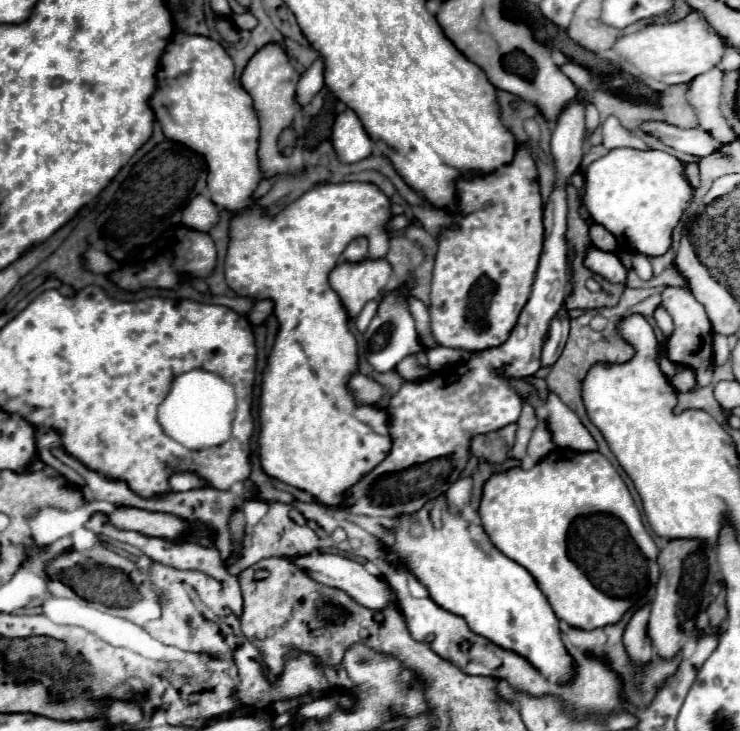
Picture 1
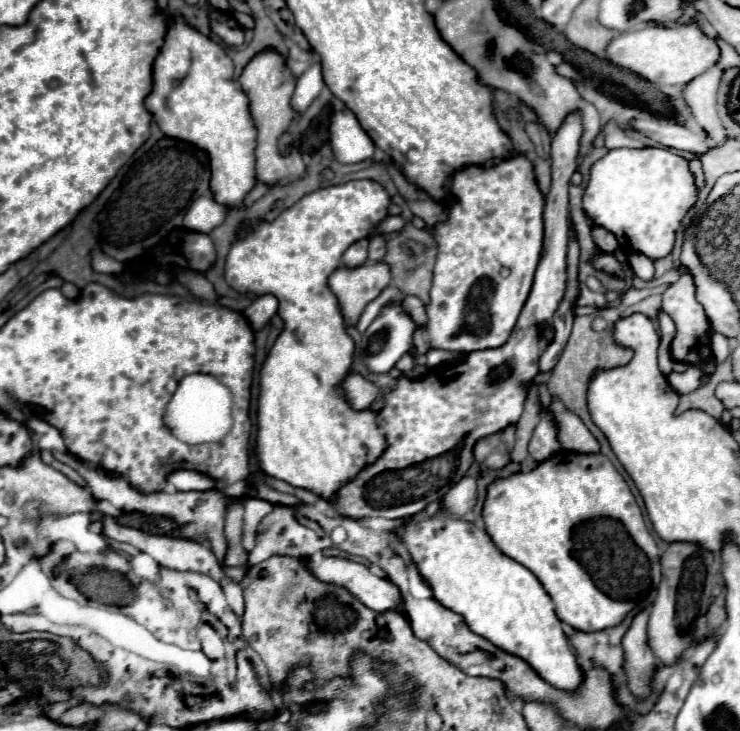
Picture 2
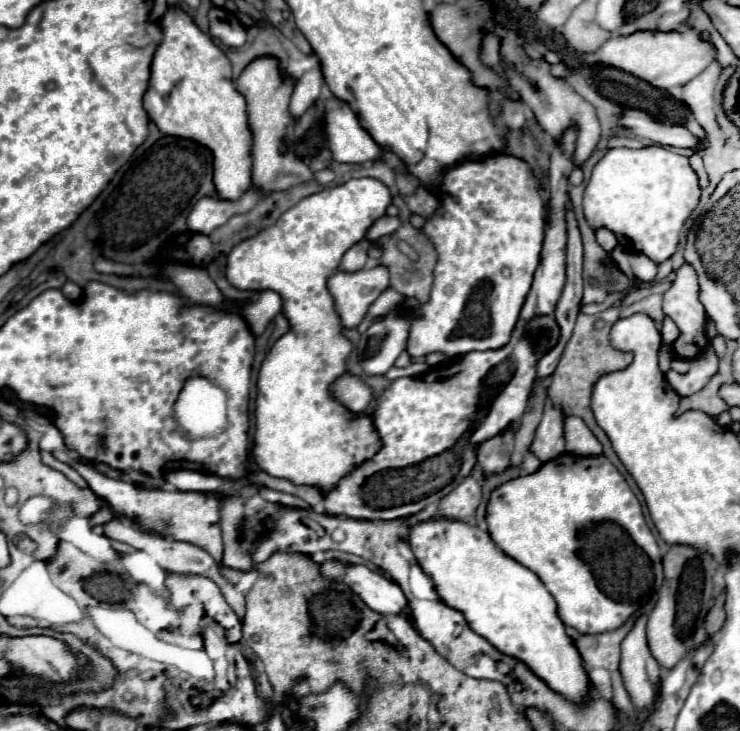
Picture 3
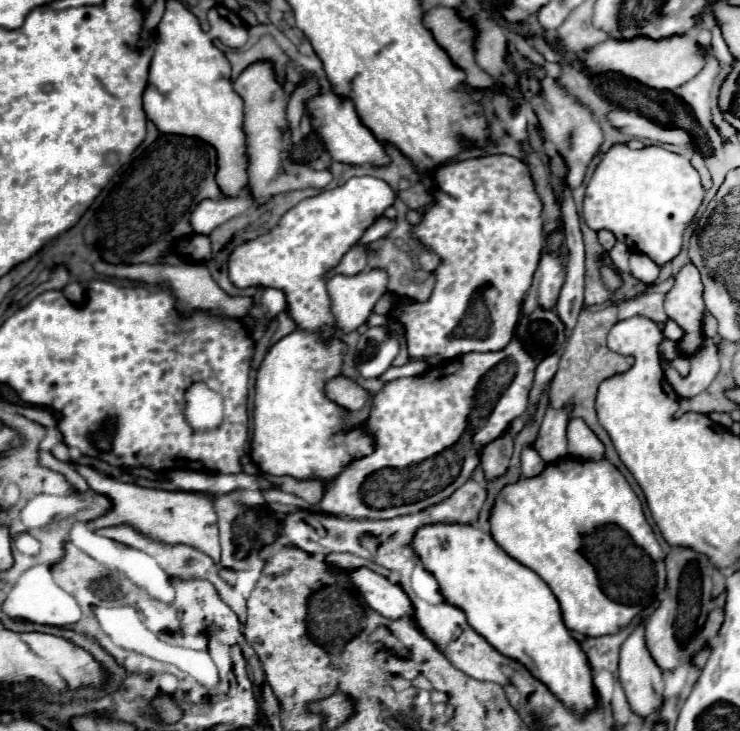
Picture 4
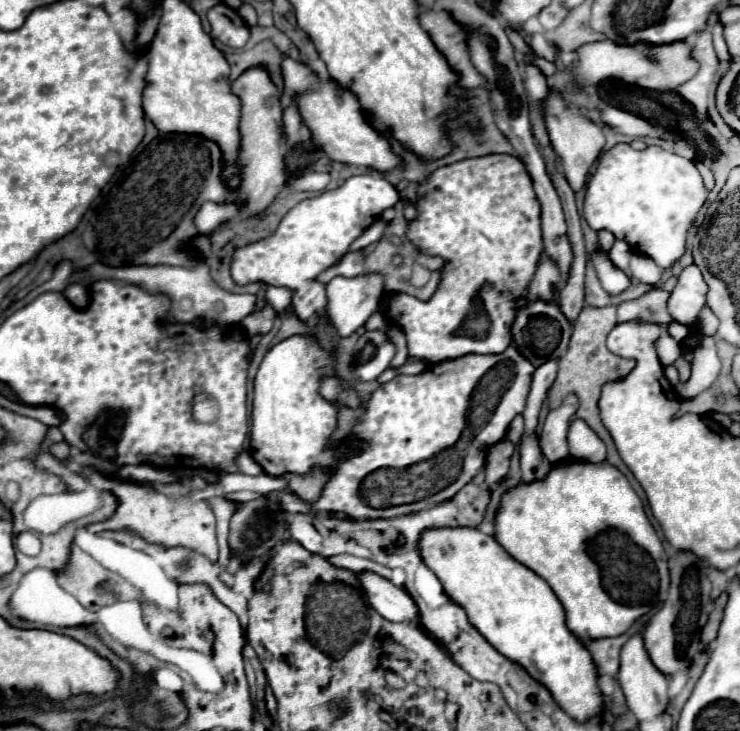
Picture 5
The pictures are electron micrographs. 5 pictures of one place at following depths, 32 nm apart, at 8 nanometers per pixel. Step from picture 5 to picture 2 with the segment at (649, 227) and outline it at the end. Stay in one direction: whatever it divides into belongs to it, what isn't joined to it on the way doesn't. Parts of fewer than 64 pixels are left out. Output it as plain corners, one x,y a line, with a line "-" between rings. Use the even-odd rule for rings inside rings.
616,148
592,166
584,192
584,212
594,226
608,228
622,248
626,244
632,252
660,260
674,250
676,232
696,198
698,188
686,158
666,148

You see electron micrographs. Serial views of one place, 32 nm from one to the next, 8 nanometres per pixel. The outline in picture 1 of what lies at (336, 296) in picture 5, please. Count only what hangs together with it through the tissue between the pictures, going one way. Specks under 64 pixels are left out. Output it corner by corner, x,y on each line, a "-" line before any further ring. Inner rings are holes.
364,260
358,264
342,262
330,272
330,286
340,296
348,318
356,320
368,300
380,296
388,286
392,266
386,260

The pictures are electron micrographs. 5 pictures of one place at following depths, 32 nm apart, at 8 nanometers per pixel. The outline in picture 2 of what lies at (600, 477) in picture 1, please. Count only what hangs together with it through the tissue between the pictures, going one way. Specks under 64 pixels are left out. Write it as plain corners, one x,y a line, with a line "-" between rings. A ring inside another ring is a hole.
560,450
532,472
514,474
488,488
484,502
486,532
512,560
526,566
542,582
556,606
556,616
580,632
598,632
620,624
638,600
660,584
660,550
648,532
640,506
626,480
602,454
576,454
-
574,514
604,514
598,520
576,520

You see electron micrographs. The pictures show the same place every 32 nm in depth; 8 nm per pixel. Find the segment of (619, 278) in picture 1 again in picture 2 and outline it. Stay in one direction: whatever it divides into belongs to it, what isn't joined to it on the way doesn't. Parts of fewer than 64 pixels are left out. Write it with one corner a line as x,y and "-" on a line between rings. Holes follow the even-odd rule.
600,254
594,258
594,266
600,268
600,270
606,270
608,274
618,276
619,278
625,278
625,272
620,266
620,262
612,256
612,254

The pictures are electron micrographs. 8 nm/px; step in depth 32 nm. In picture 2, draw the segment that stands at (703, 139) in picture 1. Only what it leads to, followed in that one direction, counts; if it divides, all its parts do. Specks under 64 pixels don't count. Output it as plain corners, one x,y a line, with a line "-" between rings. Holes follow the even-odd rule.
640,114
630,120
630,126
656,142
662,142
662,146
670,146
676,150
686,150
692,154
704,154
708,144
707,133
698,125
680,126
666,118
656,118
652,114

